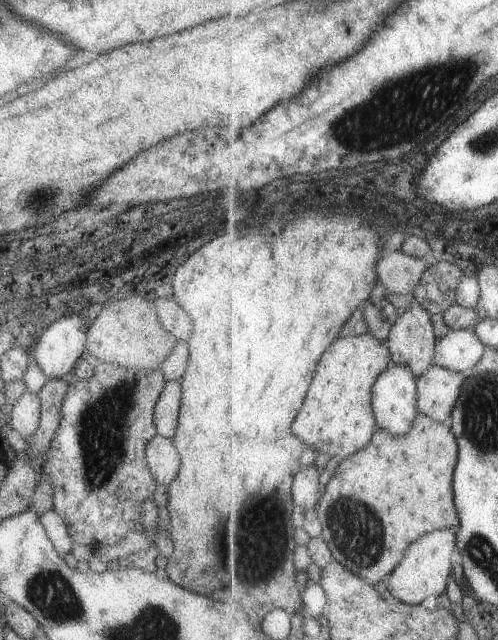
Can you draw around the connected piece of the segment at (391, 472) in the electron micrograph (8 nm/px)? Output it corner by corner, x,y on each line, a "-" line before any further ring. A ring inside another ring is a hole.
419,413
414,428
403,438
393,438
385,430
377,430
365,448
345,457
330,475
326,492
315,510
322,525
321,536
333,551
335,560
362,579
376,584
402,564
407,548
424,534
459,527
460,516
453,486
459,453
458,438
450,422
442,423

